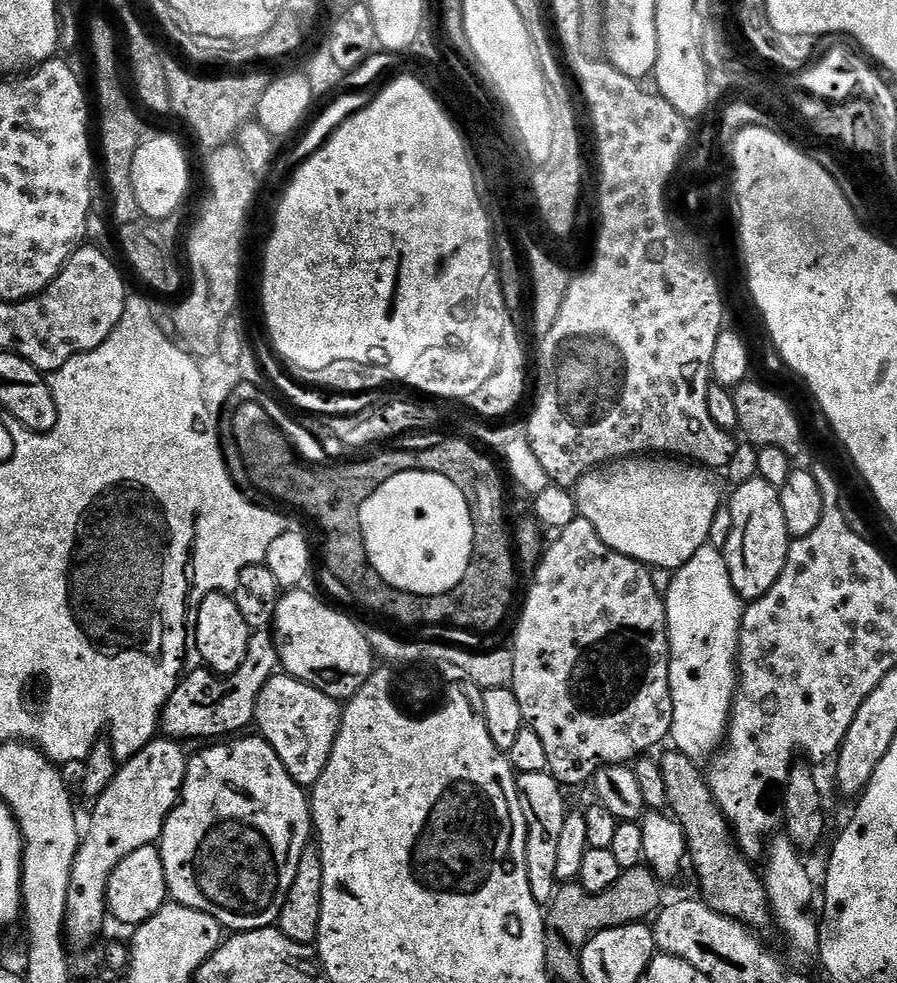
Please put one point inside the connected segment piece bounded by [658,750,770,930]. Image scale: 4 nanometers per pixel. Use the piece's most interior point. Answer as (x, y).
(728, 884)

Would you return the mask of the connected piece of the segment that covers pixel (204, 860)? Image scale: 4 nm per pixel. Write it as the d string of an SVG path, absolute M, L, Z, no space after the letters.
M256 734L247 736L232 738L227 742L213 743L208 746L213 746L213 748L208 748L205 752L200 752L197 756L193 755L189 759L186 778L184 779L184 789L180 791L180 803L166 818L164 829L158 841L162 866L168 883L169 897L182 906L202 910L206 914L210 914L220 923L221 929L231 930L233 933L253 932L259 928L270 928L279 921L280 911L286 902L286 894L290 890L290 886L294 886L294 874L298 874L298 862L310 843L308 835L313 835L314 832L312 809L305 789L296 784L294 778L290 778L286 766L282 766L278 754L274 754L274 750L265 740Z

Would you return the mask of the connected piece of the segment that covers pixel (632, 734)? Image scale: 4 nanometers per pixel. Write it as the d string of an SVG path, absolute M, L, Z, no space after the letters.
M577 518L562 530L562 538L553 545L543 549L544 557L532 576L532 585L528 588L528 597L524 600L524 609L520 612L520 621L516 624L516 633L512 636L510 651L514 658L514 678L512 693L518 698L518 706L522 706L522 718L525 725L538 734L542 746L546 750L548 771L562 786L568 784L584 784L595 777L599 768L608 764L628 764L645 754L651 753L651 748L667 741L672 734L674 722L674 702L670 690L670 646L668 645L668 619L664 596L656 589L656 580L651 576L645 565L639 560L630 558L602 542L598 530L589 520Z

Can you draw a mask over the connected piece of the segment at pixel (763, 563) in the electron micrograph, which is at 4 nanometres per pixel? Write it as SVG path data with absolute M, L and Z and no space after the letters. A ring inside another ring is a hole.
M757 478L737 484L731 491L732 501L727 501L726 506L730 510L732 525L730 538L722 551L734 590L741 601L751 602L762 598L762 594L778 582L782 566L786 566L790 543L786 514L782 514L780 490L770 486L770 482Z

